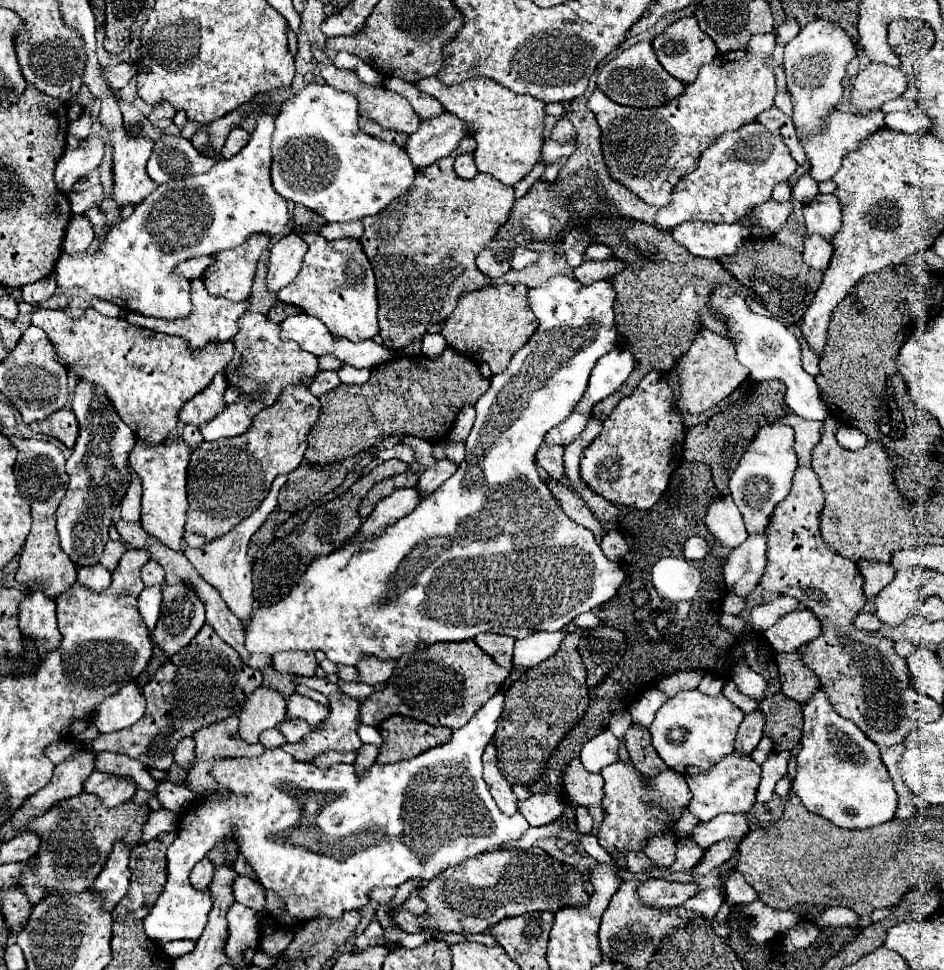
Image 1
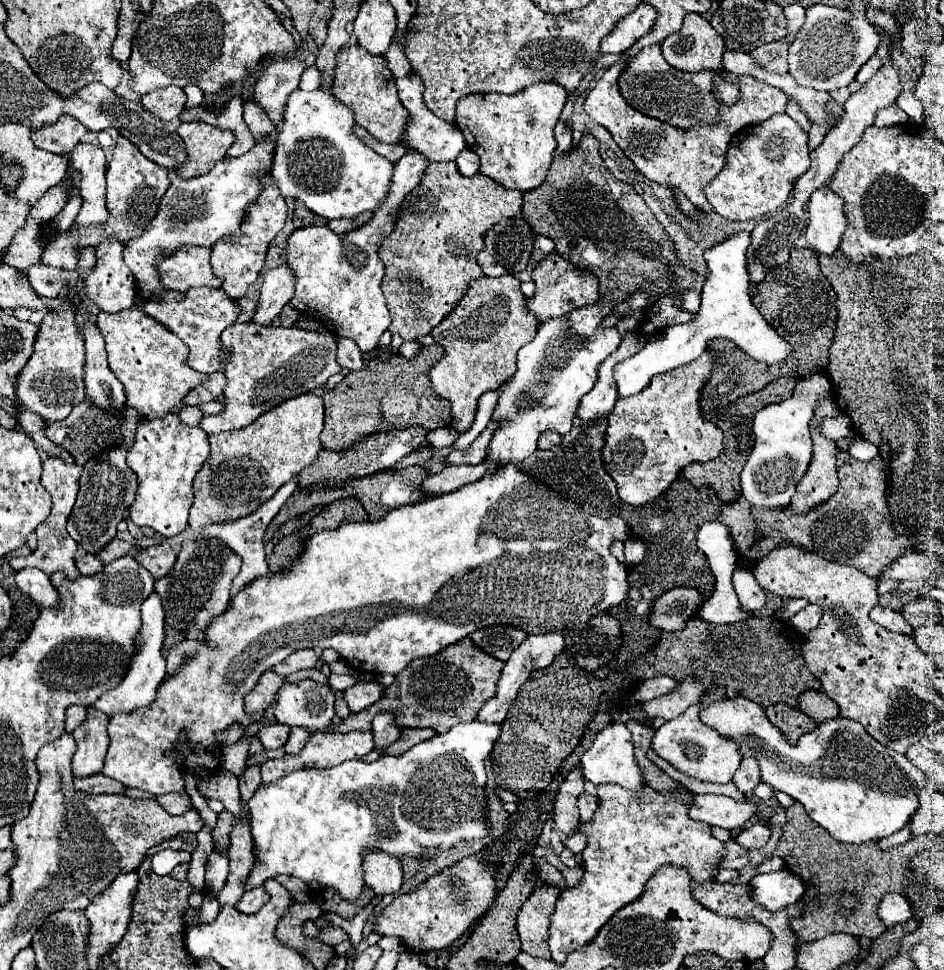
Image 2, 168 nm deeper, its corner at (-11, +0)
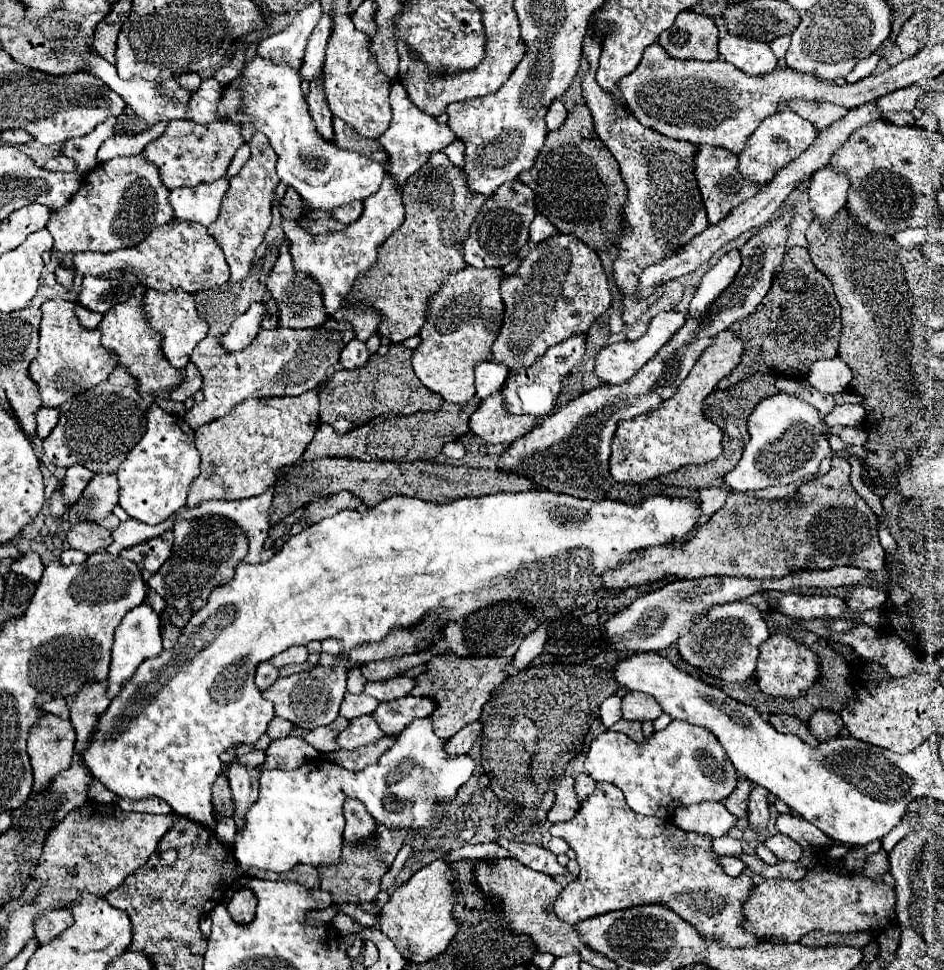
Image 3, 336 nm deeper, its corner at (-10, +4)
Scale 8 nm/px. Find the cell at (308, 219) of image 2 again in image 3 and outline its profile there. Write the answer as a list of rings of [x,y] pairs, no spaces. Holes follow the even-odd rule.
[[[288,187],[282,203],[280,203],[280,213],[284,219],[294,219],[298,221],[298,217],[304,215],[304,203],[302,203],[302,197],[292,189]]]

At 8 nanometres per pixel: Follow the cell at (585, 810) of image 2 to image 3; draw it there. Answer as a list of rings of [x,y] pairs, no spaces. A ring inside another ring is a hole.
[[[578,775],[576,777],[576,795],[578,795],[578,801],[582,803],[596,787],[596,781],[590,777],[590,775]]]

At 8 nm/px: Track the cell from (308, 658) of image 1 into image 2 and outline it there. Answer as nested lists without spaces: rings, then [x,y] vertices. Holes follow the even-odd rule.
[[[301,649],[301,651],[295,651],[293,655],[289,655],[285,661],[281,661],[273,671],[281,677],[287,677],[289,673],[293,671],[299,671],[299,669],[311,669],[317,665],[317,655],[313,649]]]

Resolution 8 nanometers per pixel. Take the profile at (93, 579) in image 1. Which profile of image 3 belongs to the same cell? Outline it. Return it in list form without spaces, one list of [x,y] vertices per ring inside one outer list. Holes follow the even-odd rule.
[[[68,549],[68,551],[64,551],[64,553],[60,555],[60,563],[62,563],[62,565],[78,565],[78,563],[84,563],[86,557],[88,557],[88,555],[82,553],[82,551]]]

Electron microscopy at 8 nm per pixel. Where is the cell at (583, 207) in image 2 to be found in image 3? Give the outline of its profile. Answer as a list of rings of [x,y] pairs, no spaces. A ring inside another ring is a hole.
[[[574,107],[572,113],[568,113],[568,119],[558,131],[550,131],[546,137],[546,145],[542,147],[542,153],[538,155],[534,167],[530,171],[524,171],[518,179],[532,187],[536,195],[536,209],[550,219],[550,223],[564,235],[574,235],[582,243],[590,245],[594,251],[604,251],[608,247],[614,247],[614,235],[622,235],[622,227],[626,227],[622,219],[622,205],[626,203],[626,183],[620,175],[618,161],[612,159],[610,151],[606,151],[606,145],[596,139],[598,133],[594,131],[594,119],[590,115],[588,107]]]

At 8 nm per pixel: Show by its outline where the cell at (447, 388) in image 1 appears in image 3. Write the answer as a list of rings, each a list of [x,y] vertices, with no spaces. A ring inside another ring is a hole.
[[[394,343],[386,355],[374,353],[360,369],[336,371],[330,385],[320,391],[320,423],[330,425],[338,435],[342,435],[384,413],[414,415],[420,411],[438,411],[444,399],[424,387],[414,375],[410,363],[412,353],[414,351],[402,343]]]

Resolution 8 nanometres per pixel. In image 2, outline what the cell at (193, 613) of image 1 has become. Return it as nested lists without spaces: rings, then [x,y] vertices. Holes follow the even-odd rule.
[[[197,539],[183,543],[173,569],[155,581],[155,593],[163,601],[165,619],[173,629],[199,633],[215,615],[221,615],[229,601],[231,581],[239,573],[241,557],[219,539]]]

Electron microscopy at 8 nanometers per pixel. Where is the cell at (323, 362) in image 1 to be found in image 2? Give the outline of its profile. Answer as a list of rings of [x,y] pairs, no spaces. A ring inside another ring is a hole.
[[[339,339],[337,345],[337,363],[349,371],[359,371],[363,369],[363,353],[357,347],[355,341],[351,339]]]

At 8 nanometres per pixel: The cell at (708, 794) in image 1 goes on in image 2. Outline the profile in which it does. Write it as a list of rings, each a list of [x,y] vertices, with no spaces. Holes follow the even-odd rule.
[[[695,795],[689,807],[689,817],[713,827],[741,829],[755,813],[755,803],[735,801],[725,795]]]

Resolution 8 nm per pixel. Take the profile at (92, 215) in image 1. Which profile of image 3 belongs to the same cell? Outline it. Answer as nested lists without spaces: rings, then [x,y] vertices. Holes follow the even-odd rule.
[[[108,119],[100,123],[92,133],[66,141],[62,153],[76,163],[76,169],[80,175],[86,175],[86,171],[94,171],[94,165],[98,165],[98,157],[96,157],[98,147],[102,145],[102,141],[112,137],[114,123],[116,123],[114,119]]]

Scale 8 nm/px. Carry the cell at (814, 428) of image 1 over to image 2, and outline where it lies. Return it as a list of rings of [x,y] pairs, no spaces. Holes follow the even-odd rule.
[[[839,415],[835,419],[825,419],[823,433],[829,435],[831,441],[839,441],[839,439],[851,435],[851,419],[847,415]]]

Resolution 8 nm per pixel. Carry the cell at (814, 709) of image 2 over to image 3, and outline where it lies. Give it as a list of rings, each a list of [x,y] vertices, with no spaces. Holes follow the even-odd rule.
[[[814,711],[808,719],[808,727],[820,741],[824,741],[842,731],[842,717],[836,711]]]

